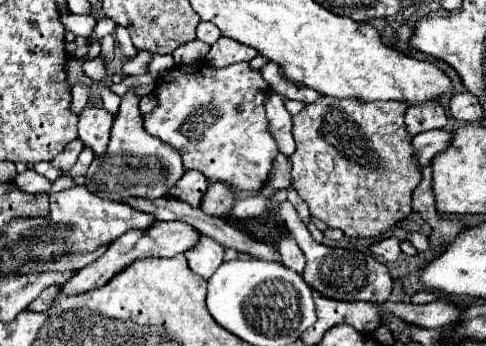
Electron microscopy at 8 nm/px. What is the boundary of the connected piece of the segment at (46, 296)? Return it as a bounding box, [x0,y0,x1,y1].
[27,285,59,313]

